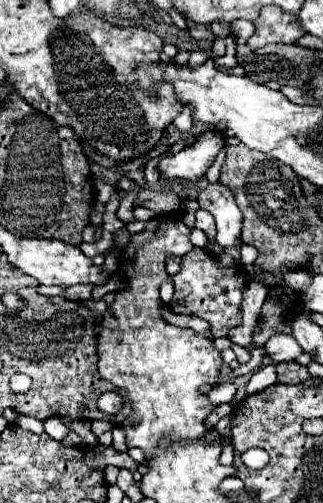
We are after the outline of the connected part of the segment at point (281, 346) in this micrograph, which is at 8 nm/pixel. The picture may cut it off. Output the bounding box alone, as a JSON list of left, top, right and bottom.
[265,335,303,361]

